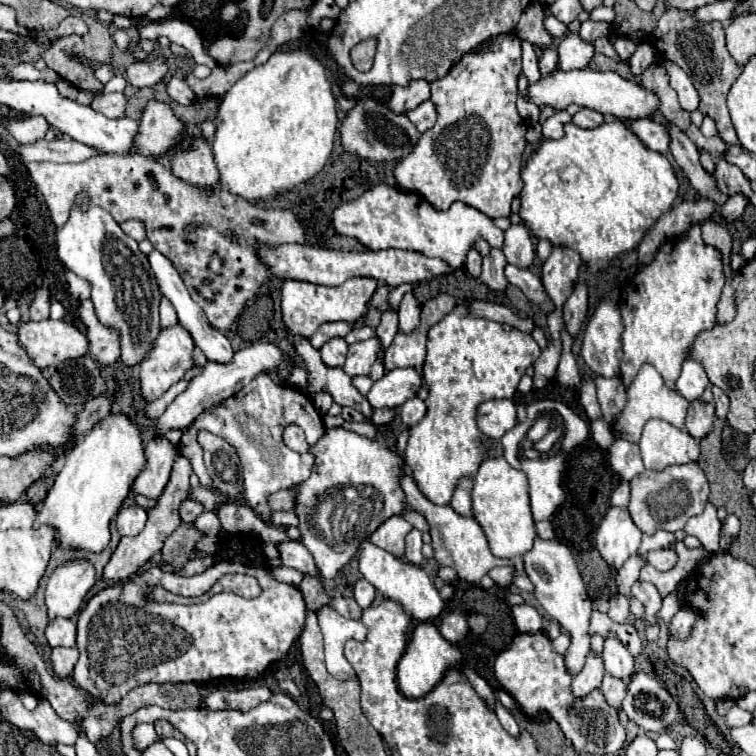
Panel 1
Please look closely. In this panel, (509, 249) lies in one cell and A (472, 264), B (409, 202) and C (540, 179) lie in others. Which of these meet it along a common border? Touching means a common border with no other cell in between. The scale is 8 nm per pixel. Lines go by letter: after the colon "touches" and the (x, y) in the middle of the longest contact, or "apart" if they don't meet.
A: apart
B: touches (503, 239)
C: touches (529, 229)

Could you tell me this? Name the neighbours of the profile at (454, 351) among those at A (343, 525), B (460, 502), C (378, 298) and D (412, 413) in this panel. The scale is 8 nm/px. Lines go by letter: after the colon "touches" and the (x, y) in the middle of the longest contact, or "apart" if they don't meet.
A: touches (407, 465)
B: touches (456, 484)
C: apart
D: touches (423, 417)

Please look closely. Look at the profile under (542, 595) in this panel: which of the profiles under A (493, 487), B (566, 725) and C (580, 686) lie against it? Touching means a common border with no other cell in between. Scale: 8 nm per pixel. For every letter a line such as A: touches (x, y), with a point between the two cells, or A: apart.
A: touches (530, 548)
B: touches (566, 665)
C: touches (584, 662)

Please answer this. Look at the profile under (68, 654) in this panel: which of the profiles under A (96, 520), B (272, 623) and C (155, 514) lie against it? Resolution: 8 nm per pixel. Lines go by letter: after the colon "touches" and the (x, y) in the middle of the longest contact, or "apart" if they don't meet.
A: apart
B: touches (76, 662)
C: apart

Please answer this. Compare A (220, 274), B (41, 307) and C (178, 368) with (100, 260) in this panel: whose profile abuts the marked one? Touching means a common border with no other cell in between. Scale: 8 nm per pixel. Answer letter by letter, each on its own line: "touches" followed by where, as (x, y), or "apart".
A: touches (94, 203)
B: apart
C: touches (151, 345)

